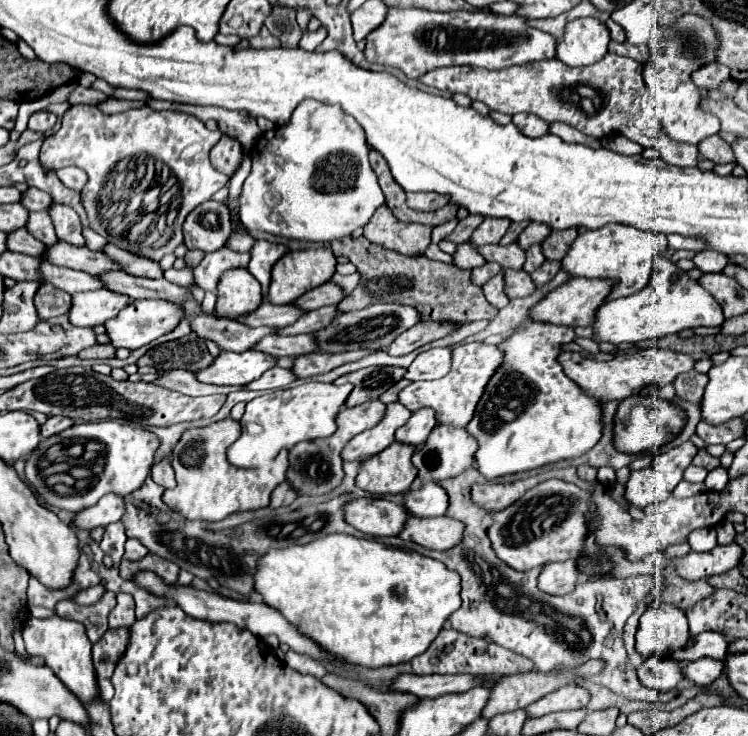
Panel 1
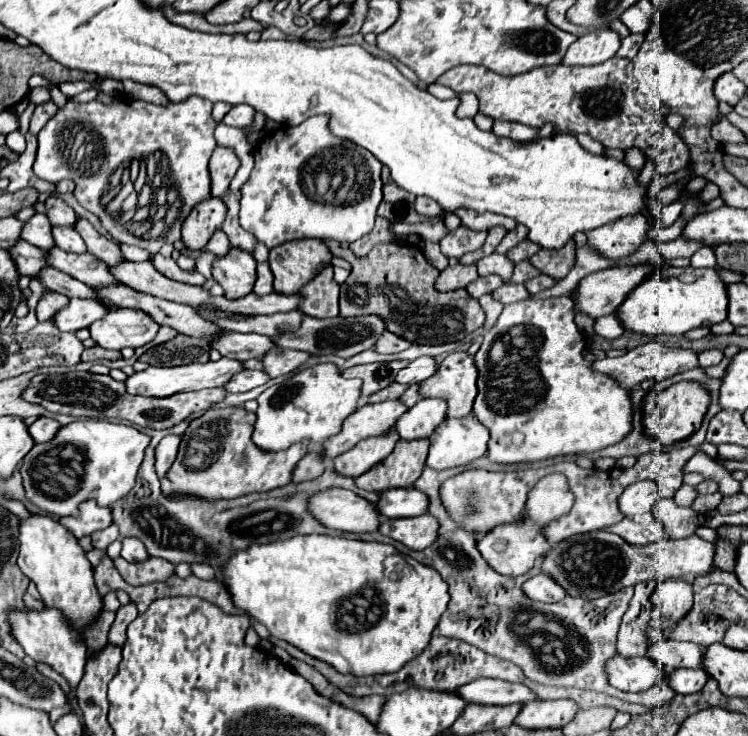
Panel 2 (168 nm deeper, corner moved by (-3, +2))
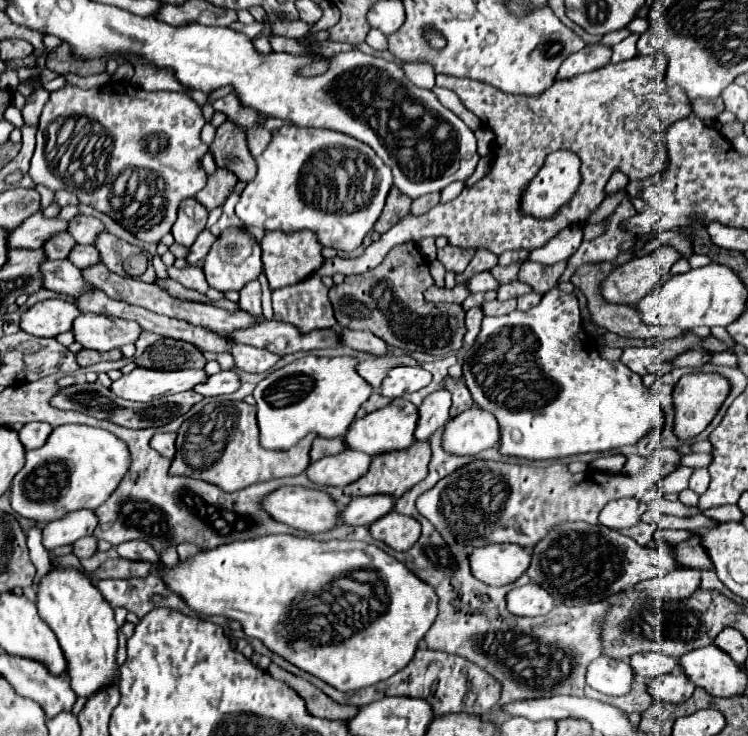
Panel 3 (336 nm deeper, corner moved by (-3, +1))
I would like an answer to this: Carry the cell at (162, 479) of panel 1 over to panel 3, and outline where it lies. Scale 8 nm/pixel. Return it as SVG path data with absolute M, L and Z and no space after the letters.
M157 433L151 439L151 447L155 451L159 451L161 455L165 455L167 459L173 459L173 455L175 455L175 437L177 437L175 433Z

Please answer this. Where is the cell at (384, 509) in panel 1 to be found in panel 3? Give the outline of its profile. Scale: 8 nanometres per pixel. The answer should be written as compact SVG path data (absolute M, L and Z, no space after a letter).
M281 487L273 493L269 493L263 501L263 509L277 521L287 523L293 529L305 531L305 533L321 533L331 531L335 525L339 525L341 509L333 501L333 497L319 489L305 489L305 487Z

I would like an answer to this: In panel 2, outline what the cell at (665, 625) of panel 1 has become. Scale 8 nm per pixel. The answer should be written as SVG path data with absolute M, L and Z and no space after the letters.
M663 580L657 582L655 592L651 594L651 604L659 614L661 628L673 626L679 622L693 606L693 586L685 580Z

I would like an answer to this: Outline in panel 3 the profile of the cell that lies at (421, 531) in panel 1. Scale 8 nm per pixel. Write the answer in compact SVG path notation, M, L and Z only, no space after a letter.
M391 511L385 515L385 519L377 519L373 525L369 525L369 531L375 539L385 541L395 551L409 551L413 543L421 537L421 523L413 517L405 517L397 511Z

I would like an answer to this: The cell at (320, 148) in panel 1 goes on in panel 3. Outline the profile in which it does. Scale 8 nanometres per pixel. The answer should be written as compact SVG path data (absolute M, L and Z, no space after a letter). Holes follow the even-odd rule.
M283 125L273 135L267 149L255 161L257 161L257 175L245 187L245 191L241 193L241 199L235 207L235 213L243 221L243 225L259 227L263 231L283 231L283 233L295 233L295 231L309 229L309 231L317 233L317 239L323 247L333 247L333 249L341 249L341 251L355 251L363 243L363 237L373 229L377 217L381 215L385 197L393 183L389 167L385 167L385 163L367 145L363 145L363 143L357 145L357 141L349 143L347 137L341 137L341 135L337 135L333 131L325 131L325 129L313 129L313 127ZM351 159L355 163L359 163L357 169L361 169L361 173L357 177L337 175L337 179L335 179L335 171L339 169L339 165L345 165Z

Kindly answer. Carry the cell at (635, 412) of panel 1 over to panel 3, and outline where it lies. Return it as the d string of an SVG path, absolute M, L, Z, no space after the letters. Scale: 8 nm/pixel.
M691 373L683 375L675 389L675 435L679 439L693 439L697 437L715 417L719 407L723 405L725 397L729 395L729 381L721 375L711 375L711 373Z

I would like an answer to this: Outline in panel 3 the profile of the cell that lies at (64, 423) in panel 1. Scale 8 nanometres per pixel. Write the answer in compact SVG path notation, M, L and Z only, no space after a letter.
M35 421L35 423L27 423L23 425L23 429L19 431L19 439L21 443L25 445L25 449L37 449L41 445L45 445L45 441L49 439L53 427L47 425L47 423L41 423L41 421Z

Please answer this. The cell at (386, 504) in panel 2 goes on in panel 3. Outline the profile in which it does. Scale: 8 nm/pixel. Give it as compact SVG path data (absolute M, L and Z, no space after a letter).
M391 495L355 497L341 511L341 523L349 523L349 525L371 525L375 519L381 519L389 511L393 511L393 507L395 507L395 499Z

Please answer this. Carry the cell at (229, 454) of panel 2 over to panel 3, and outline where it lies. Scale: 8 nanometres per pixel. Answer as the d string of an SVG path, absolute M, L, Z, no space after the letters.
M211 401L207 403L195 417L187 419L177 433L177 453L175 459L169 467L169 475L185 475L193 479L201 479L207 483L213 483L221 487L223 491L239 491L245 489L253 483L261 481L271 481L271 479L281 479L281 477L293 477L299 475L307 469L309 465L309 449L311 441L315 435L307 435L301 439L295 447L287 451L269 451L259 445L259 435L257 435L257 419L255 419L255 407L247 405L245 401Z

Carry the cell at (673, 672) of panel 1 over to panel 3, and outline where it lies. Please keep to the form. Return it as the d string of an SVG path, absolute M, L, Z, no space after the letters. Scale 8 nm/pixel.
M607 655L597 657L587 667L587 683L607 695L625 695L631 691L633 685L633 669L627 661L613 659Z

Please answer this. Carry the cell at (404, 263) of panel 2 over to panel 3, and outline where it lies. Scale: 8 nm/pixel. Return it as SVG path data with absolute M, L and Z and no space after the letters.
M415 243L395 245L381 265L363 273L349 275L341 285L329 289L335 319L345 329L367 329L403 351L421 351L431 355L447 355L463 345L465 309L457 303L429 303L423 291L433 285L427 261L421 261Z

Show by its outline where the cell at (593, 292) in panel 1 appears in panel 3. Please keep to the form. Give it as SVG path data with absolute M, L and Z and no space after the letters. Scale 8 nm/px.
M659 247L651 255L635 257L629 263L623 263L611 271L609 277L601 281L601 295L607 303L631 303L635 305L641 297L645 297L653 287L661 283L669 275L671 265L681 255L673 247Z

